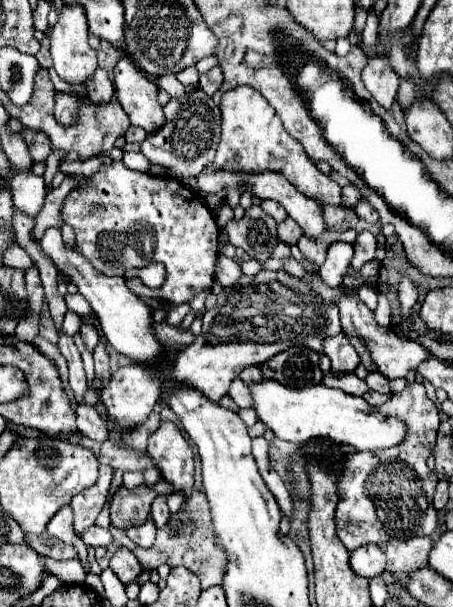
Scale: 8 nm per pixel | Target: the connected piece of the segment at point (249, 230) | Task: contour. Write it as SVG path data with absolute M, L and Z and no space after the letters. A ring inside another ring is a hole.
M259 205L247 209L241 221L229 221L225 225L225 231L231 245L241 247L249 257L257 259L259 263L265 263L279 243L275 219L271 219Z

